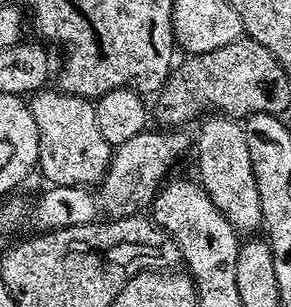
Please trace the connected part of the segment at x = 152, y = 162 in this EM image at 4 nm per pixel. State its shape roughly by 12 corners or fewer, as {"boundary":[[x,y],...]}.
{"boundary":[[146,131],[116,146],[99,182],[110,218],[152,206],[185,131]]}

